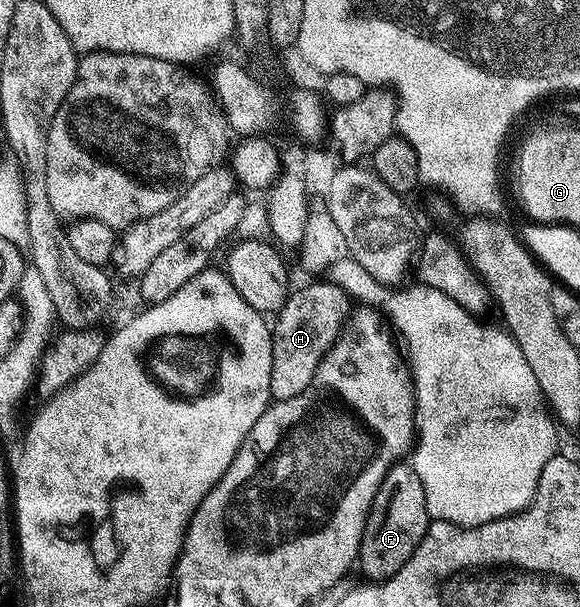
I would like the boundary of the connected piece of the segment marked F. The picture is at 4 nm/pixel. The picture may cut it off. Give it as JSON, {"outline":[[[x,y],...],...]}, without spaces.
{"outline":[[[412,463],[392,464],[375,494],[363,530],[359,553],[359,568],[361,564],[361,572],[365,575],[362,577],[369,582],[380,582],[403,570],[403,562],[415,554],[430,523],[423,482],[419,482],[419,474],[415,474]]]}

